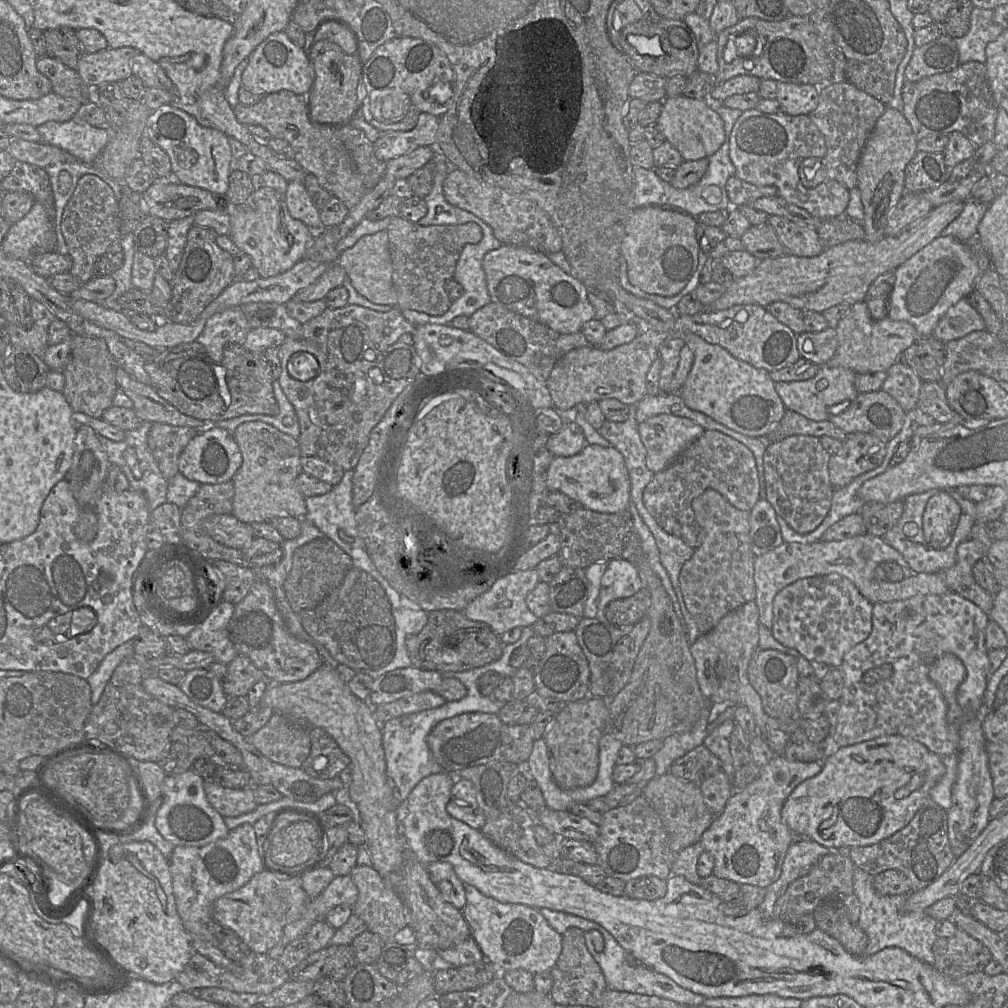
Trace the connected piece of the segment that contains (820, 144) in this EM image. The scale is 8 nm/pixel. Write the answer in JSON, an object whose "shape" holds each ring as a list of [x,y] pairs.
{"shape":[[[753,108],[742,112],[729,137],[729,157],[736,168],[737,178],[757,186],[775,186],[778,197],[803,208],[814,217],[831,219],[845,215],[849,190],[833,179],[827,179],[814,188],[806,188],[799,176],[803,160],[810,157],[822,159],[825,155],[824,136],[809,115],[768,114]]]}

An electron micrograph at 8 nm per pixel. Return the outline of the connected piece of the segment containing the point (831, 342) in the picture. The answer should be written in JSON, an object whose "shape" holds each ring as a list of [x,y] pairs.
{"shape":[[[835,329],[820,332],[803,332],[797,335],[797,347],[801,357],[819,366],[825,365],[835,354],[838,338]]]}

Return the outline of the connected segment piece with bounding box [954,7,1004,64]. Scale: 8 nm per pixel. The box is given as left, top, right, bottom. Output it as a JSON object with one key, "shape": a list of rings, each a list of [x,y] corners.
{"shape":[[[974,7],[970,14],[969,31],[962,37],[954,38],[959,64],[970,61],[986,62],[987,45],[998,38],[1003,27],[994,22],[992,9]]]}

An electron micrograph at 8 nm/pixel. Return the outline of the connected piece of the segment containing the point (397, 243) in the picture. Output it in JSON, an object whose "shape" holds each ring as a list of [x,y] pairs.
{"shape":[[[400,216],[394,217],[386,230],[398,308],[401,311],[414,310],[431,316],[445,314],[453,302],[445,290],[445,283],[453,278],[464,245],[477,244],[481,241],[483,233],[480,226],[473,222],[422,226]]]}

